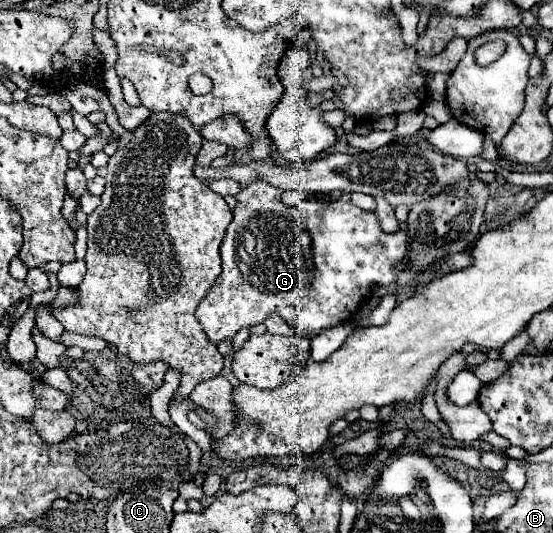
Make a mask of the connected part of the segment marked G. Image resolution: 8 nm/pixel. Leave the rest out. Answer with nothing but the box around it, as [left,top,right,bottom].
[196,181,408,343]

